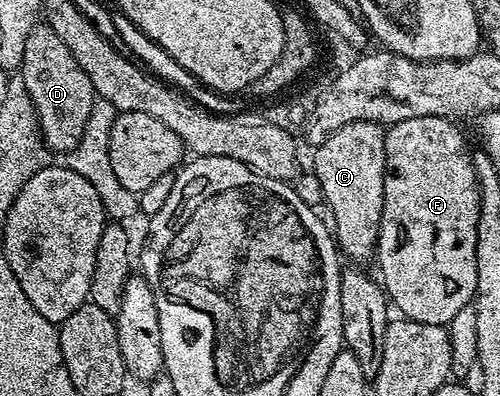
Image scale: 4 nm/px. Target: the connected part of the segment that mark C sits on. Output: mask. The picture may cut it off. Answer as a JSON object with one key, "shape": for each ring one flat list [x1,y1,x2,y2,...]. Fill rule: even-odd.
{"shape":[[350,122,334,130,313,151,310,168,322,182,324,204,332,211,330,224,337,249,352,262,371,261,376,255,384,205,384,134,385,129,374,122]]}

